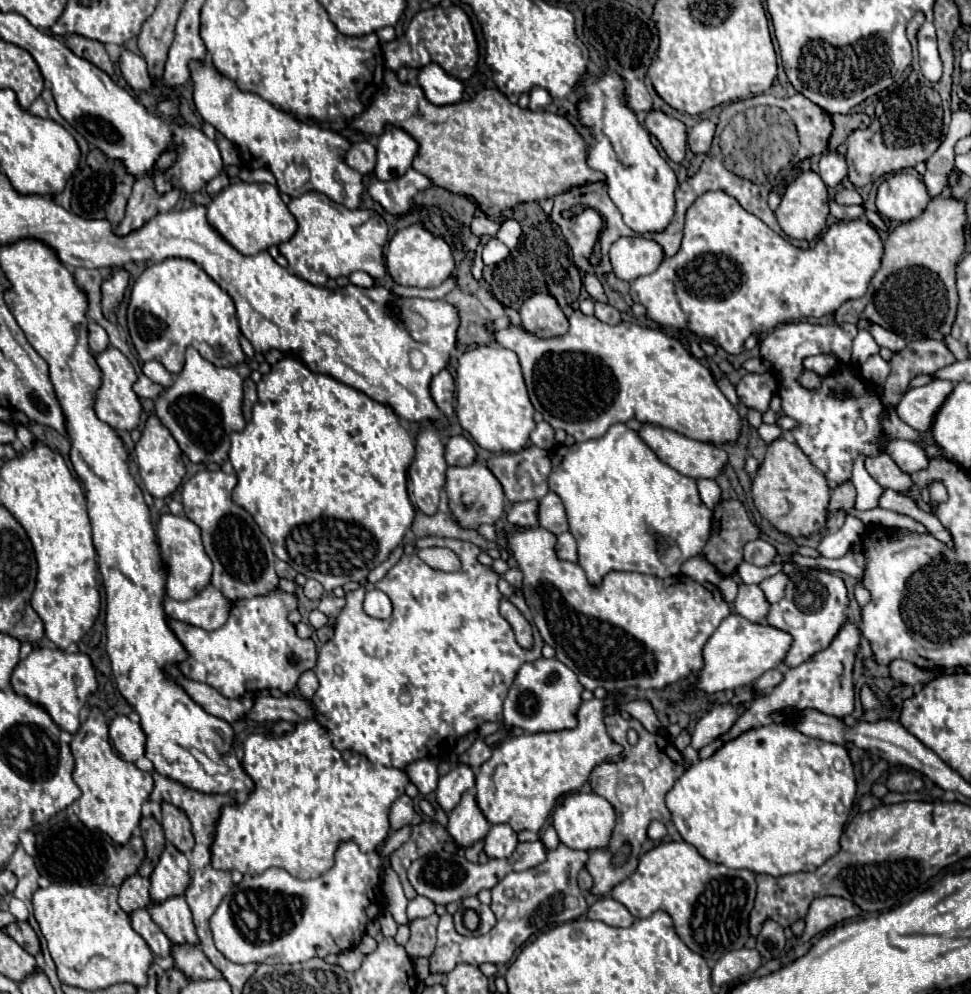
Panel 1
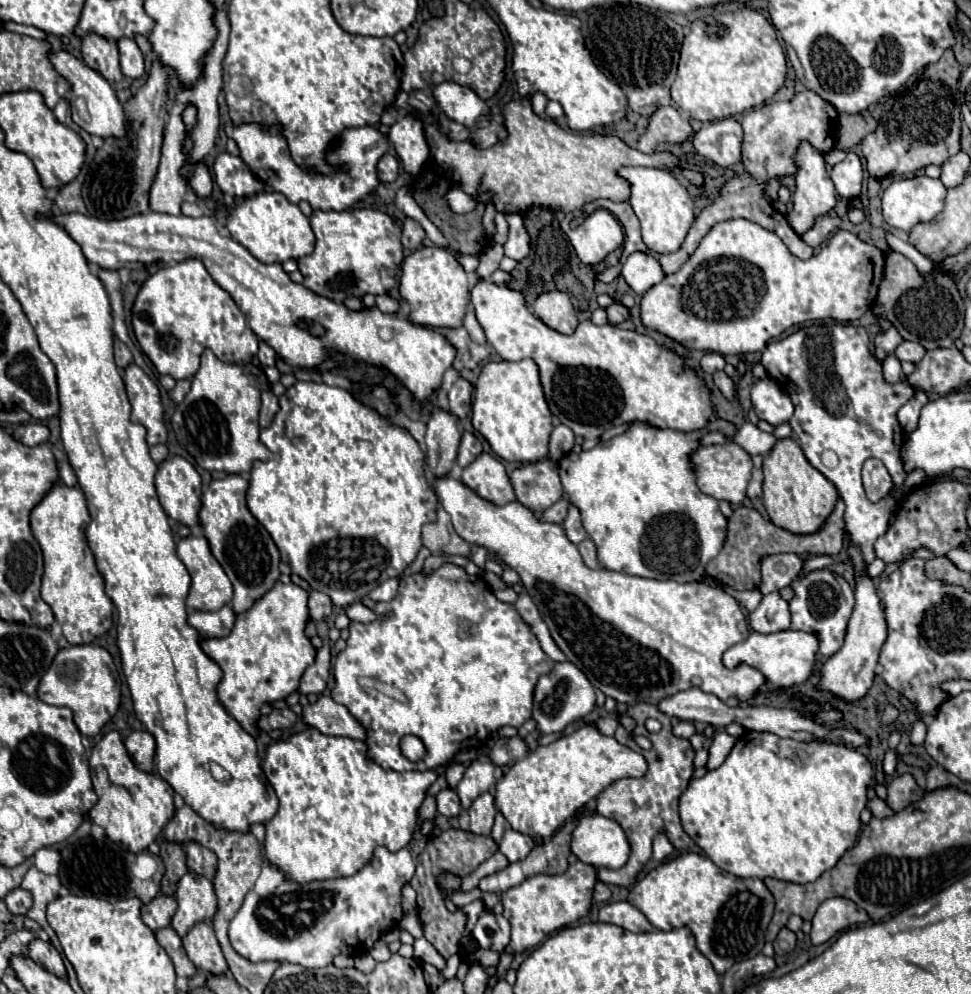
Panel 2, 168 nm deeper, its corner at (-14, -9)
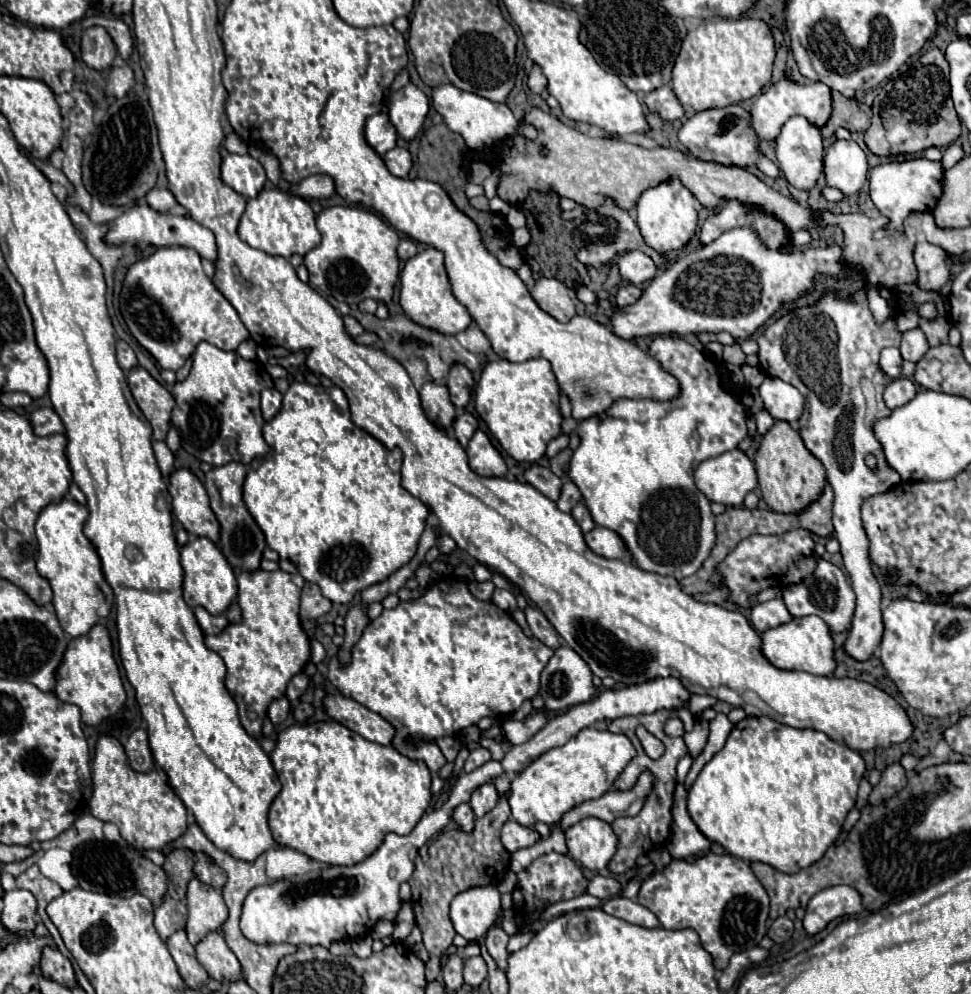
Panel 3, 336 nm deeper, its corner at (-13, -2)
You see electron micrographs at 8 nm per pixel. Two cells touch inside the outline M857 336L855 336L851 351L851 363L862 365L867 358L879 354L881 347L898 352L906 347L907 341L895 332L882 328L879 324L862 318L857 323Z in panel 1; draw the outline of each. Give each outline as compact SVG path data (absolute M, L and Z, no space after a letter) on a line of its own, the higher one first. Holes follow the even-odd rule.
M864 318L858 321L857 329L871 332L874 337L874 341L878 346L888 348L892 353L902 350L907 345L907 341L904 341L904 338L901 338L901 336L895 332L886 330L886 328L879 326L879 324L873 323L872 321L868 321Z
M859 329L855 336L851 351L851 363L862 365L867 358L874 354L879 354L880 346L874 341L872 333Z

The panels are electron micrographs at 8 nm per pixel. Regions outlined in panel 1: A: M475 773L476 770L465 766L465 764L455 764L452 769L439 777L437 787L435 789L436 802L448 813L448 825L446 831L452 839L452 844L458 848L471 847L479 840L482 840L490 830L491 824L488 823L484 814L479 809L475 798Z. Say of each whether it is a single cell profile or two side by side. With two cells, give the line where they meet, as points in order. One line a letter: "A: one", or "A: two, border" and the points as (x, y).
A: two, border (473, 791), (466, 791), (448, 813)

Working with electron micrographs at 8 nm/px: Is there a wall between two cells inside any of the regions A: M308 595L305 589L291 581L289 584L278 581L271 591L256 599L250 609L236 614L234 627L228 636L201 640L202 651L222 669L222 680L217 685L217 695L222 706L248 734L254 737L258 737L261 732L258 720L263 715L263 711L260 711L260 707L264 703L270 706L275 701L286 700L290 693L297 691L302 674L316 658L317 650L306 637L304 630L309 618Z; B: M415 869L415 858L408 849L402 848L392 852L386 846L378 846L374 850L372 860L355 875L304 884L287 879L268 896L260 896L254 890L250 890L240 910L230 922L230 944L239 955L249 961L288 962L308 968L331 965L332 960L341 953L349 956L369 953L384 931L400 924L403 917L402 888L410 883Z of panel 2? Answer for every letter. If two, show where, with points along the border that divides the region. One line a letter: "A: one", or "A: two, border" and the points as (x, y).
A: one
B: one

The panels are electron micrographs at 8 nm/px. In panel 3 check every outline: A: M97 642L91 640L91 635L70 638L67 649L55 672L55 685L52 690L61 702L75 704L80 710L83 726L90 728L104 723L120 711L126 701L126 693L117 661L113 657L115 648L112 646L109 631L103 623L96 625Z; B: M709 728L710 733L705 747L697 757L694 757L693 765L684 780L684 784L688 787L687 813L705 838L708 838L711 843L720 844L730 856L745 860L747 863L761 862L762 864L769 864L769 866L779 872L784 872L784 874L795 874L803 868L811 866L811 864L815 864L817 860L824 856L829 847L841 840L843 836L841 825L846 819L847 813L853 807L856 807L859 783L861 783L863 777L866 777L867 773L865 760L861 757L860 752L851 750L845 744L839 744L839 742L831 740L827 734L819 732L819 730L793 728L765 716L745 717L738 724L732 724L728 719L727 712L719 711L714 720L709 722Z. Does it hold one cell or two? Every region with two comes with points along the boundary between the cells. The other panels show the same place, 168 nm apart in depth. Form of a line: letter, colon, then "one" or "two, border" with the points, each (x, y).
A: one
B: two, border (734, 724), (725, 743), (698, 772), (689, 787)

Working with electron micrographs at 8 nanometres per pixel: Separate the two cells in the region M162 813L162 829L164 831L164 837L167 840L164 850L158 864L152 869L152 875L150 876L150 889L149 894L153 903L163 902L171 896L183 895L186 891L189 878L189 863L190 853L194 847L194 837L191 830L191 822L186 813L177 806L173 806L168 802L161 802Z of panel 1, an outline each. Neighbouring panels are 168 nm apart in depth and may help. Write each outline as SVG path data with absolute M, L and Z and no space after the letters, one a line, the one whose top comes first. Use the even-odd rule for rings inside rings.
M165 801L161 802L161 811L165 839L184 855L190 856L195 843L190 819L180 808Z
M170 842L165 843L158 864L152 869L149 878L149 894L153 903L185 893L190 883L189 863L190 856L184 855Z

